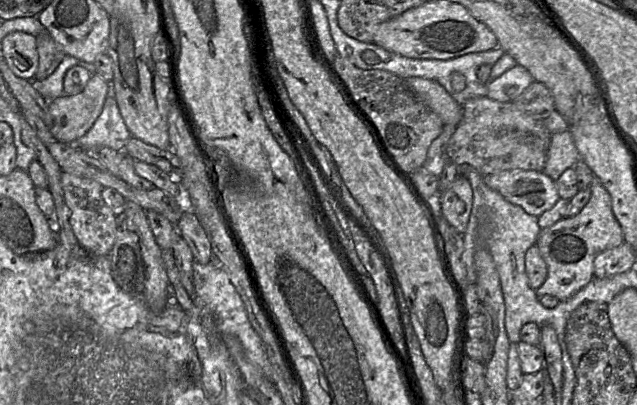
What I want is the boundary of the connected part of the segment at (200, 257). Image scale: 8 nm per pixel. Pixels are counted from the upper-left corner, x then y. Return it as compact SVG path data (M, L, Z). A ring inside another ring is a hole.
M184 213L176 228L179 236L190 248L194 262L208 264L212 261L210 240L195 213Z

